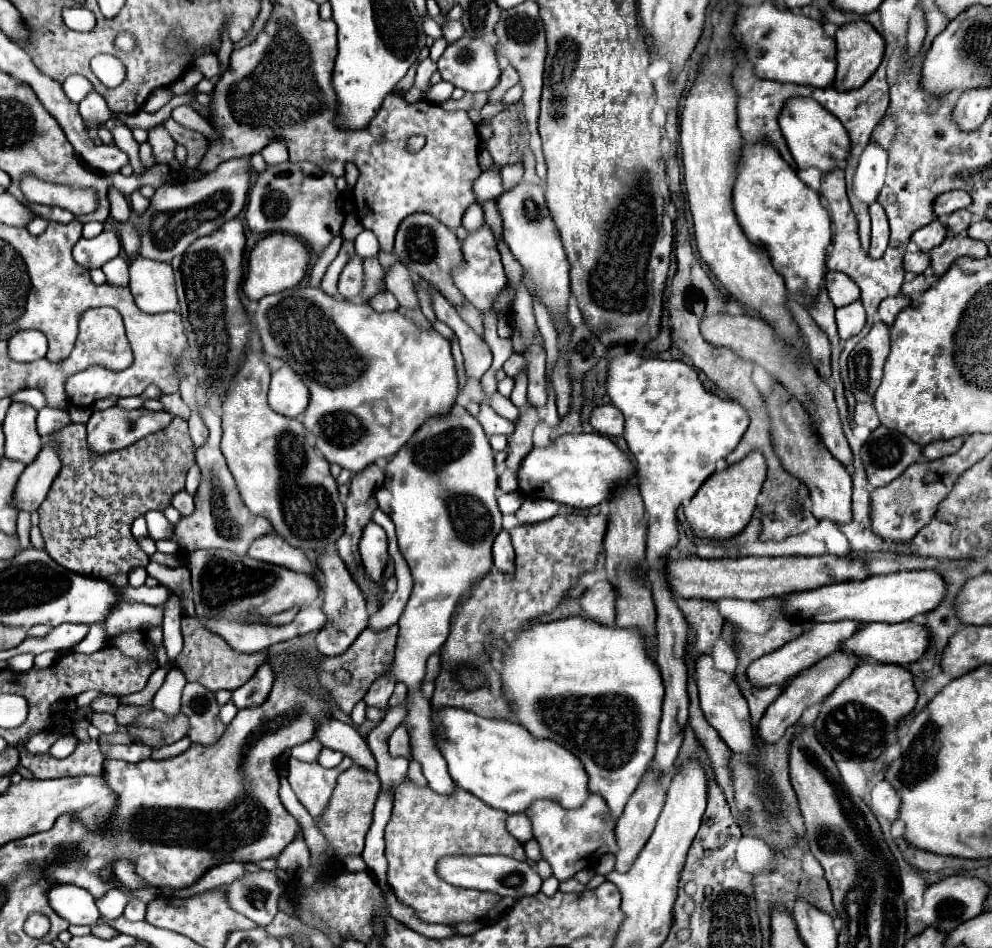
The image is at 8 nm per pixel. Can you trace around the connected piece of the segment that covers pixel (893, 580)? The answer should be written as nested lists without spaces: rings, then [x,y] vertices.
[[[934,569],[922,571],[900,571],[890,575],[872,575],[864,581],[848,581],[836,583],[830,587],[820,587],[816,591],[806,591],[800,595],[788,595],[786,611],[798,619],[814,619],[822,621],[842,621],[842,619],[856,619],[860,623],[898,623],[908,621],[916,615],[926,615],[936,609],[946,595],[948,587],[944,577]]]

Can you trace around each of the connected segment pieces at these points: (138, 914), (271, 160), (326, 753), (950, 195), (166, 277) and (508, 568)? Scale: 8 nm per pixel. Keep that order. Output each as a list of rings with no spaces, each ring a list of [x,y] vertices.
[[[140,899],[128,901],[128,905],[124,909],[124,917],[128,921],[142,921],[144,915],[146,915],[146,903],[144,901],[140,901]]]
[[[276,141],[276,143],[270,143],[268,147],[264,147],[262,157],[268,165],[278,165],[278,163],[288,161],[288,149],[284,147],[284,143]]]
[[[322,749],[322,753],[320,753],[320,757],[318,757],[318,763],[322,765],[322,767],[336,767],[340,761],[342,761],[342,753],[340,751],[332,751],[332,749]]]
[[[948,191],[934,201],[934,211],[938,217],[946,217],[958,209],[970,207],[970,203],[972,203],[972,197],[966,191]]]
[[[134,257],[130,261],[130,291],[144,313],[166,313],[178,305],[176,283],[170,263]]]
[[[502,529],[492,545],[492,555],[494,555],[494,567],[502,573],[512,573],[514,571],[514,549],[510,541],[510,533]]]

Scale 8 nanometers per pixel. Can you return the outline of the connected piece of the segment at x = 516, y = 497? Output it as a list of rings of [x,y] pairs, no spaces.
[[[520,491],[504,493],[504,495],[498,497],[498,505],[500,505],[502,513],[516,513],[522,503],[524,503],[524,495]]]

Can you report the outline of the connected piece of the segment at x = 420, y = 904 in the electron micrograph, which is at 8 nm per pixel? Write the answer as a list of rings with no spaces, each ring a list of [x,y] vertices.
[[[408,777],[396,787],[392,817],[386,825],[388,885],[396,899],[412,907],[424,923],[474,923],[484,919],[502,897],[472,889],[456,889],[436,875],[438,859],[446,855],[508,855],[526,861],[524,847],[506,829],[508,813],[482,803],[476,795],[454,787],[450,795],[438,795],[418,787]]]

